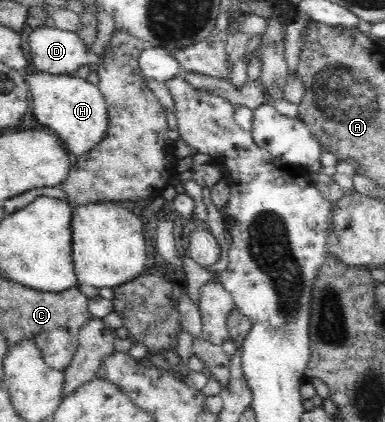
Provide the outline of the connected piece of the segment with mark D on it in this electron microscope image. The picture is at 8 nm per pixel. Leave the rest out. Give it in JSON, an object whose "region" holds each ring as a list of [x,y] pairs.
{"region":[[[43,25],[29,34],[32,62],[46,74],[74,74],[80,66],[95,65],[101,60],[78,36],[57,27]]]}

